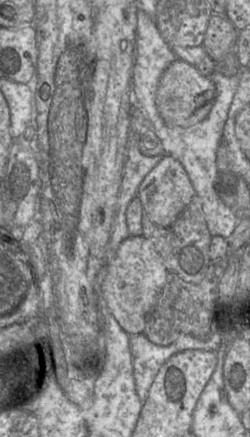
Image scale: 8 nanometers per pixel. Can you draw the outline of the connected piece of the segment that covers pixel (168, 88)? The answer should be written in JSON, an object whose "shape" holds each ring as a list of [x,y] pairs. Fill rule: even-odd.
{"shape":[[[182,59],[173,61],[163,72],[157,92],[156,105],[163,121],[172,128],[184,129],[202,121],[210,112],[216,97],[214,83]]]}

